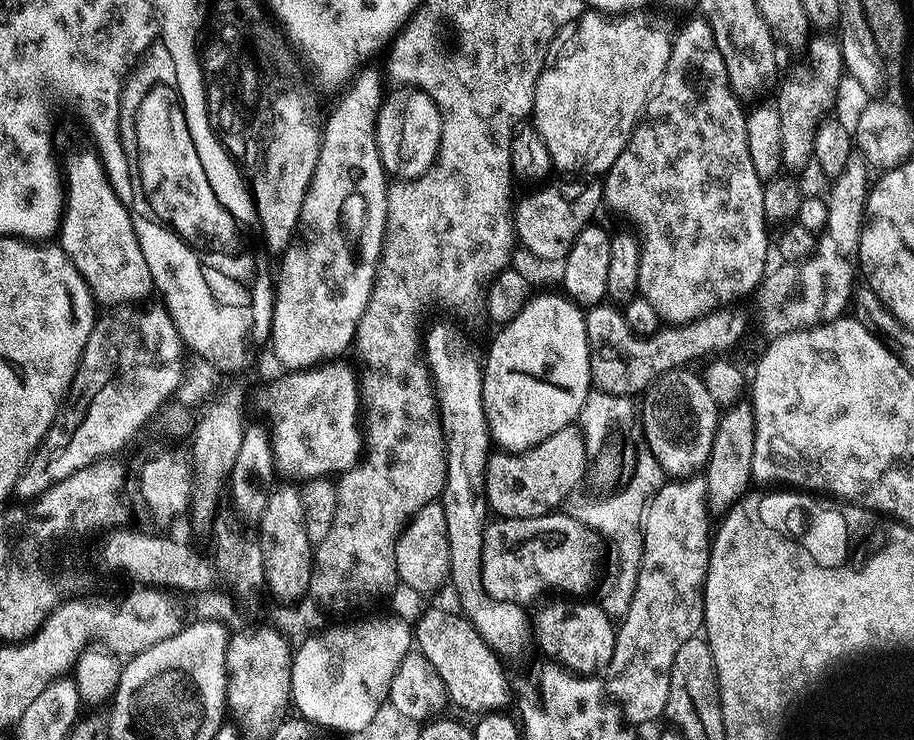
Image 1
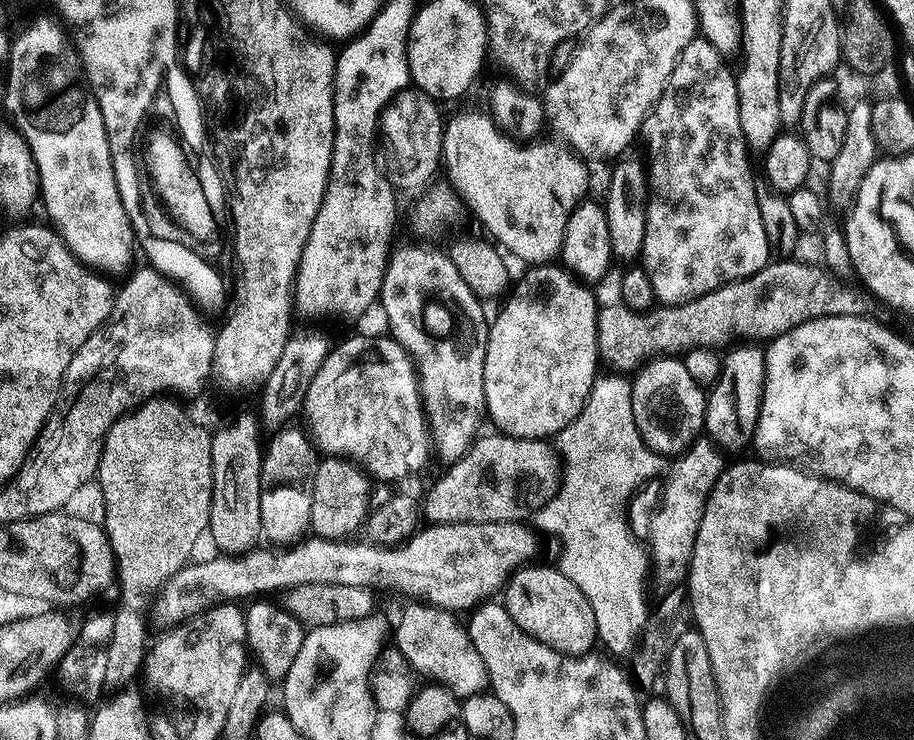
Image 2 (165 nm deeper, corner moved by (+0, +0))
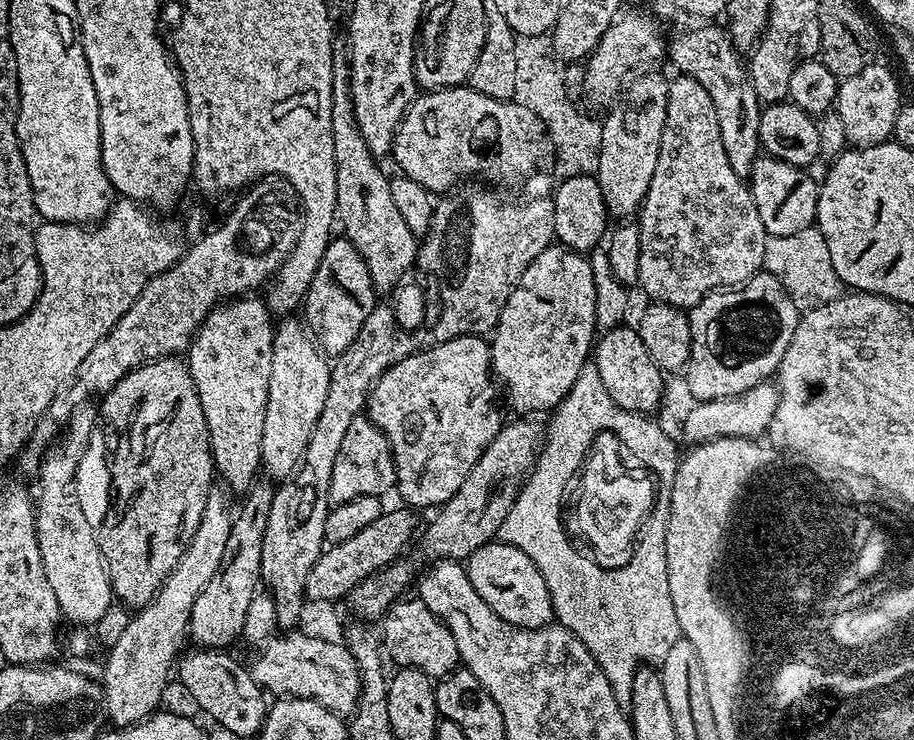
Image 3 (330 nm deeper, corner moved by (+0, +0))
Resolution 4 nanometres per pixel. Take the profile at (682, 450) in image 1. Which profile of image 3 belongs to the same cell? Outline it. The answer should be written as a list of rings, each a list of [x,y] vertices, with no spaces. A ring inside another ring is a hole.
[[[621,326],[605,331],[595,341],[594,363],[598,374],[602,377],[602,386],[606,386],[606,394],[610,394],[610,398],[614,398],[614,402],[618,402],[622,410],[652,414],[652,411],[659,406],[660,399],[664,396],[666,376],[660,371],[654,358],[650,358],[635,327]]]

